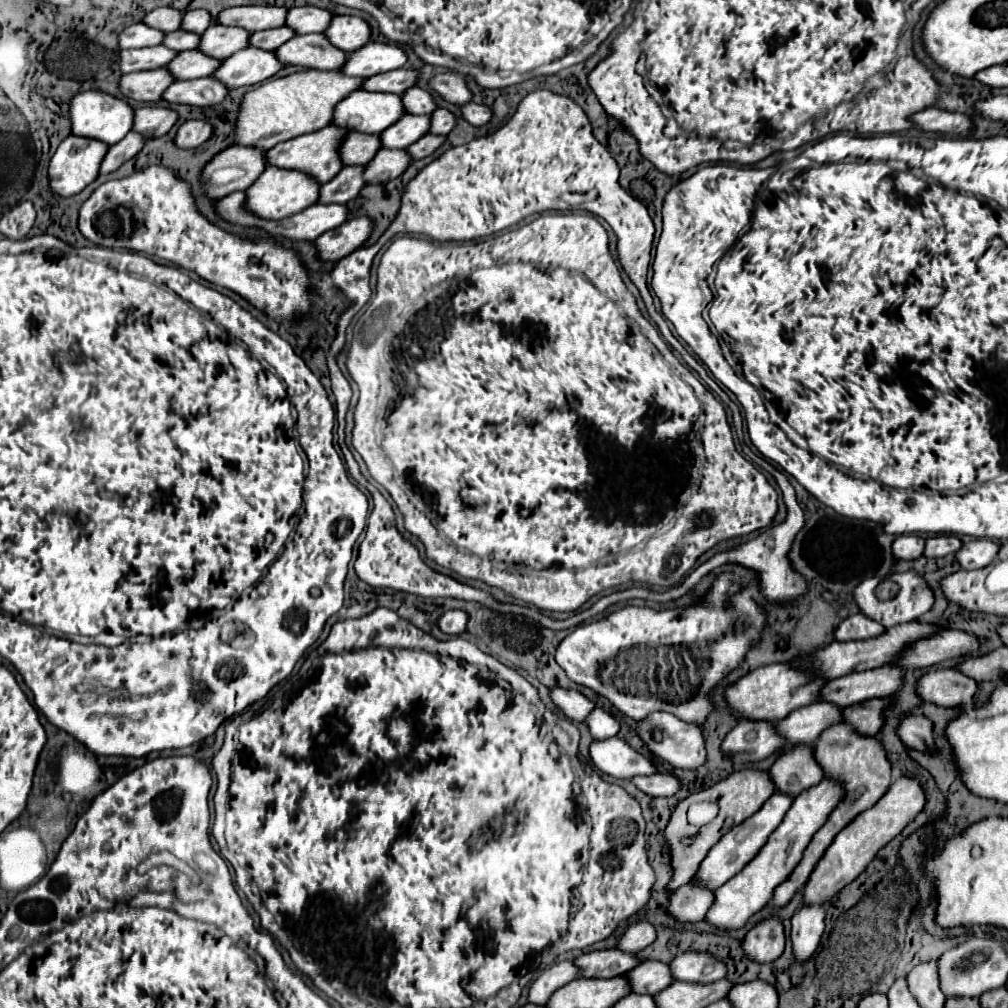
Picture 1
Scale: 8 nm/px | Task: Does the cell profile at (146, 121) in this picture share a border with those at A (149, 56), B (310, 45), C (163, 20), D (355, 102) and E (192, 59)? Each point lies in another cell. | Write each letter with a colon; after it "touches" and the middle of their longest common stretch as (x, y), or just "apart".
A: apart
B: apart
C: apart
D: apart
E: apart

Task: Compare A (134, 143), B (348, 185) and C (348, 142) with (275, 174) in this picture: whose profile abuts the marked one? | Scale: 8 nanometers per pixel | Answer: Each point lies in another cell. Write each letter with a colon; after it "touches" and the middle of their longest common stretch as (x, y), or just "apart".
A: apart
B: touches (317, 193)
C: apart

